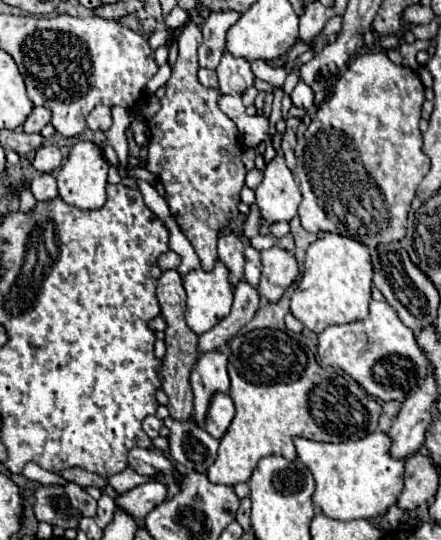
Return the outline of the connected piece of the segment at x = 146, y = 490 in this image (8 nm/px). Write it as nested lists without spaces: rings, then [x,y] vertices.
[[[151,480],[145,482],[137,488],[131,488],[125,494],[119,494],[115,498],[115,504],[127,512],[131,518],[135,520],[143,520],[155,506],[159,506],[167,496],[167,488],[163,488],[163,484]]]

